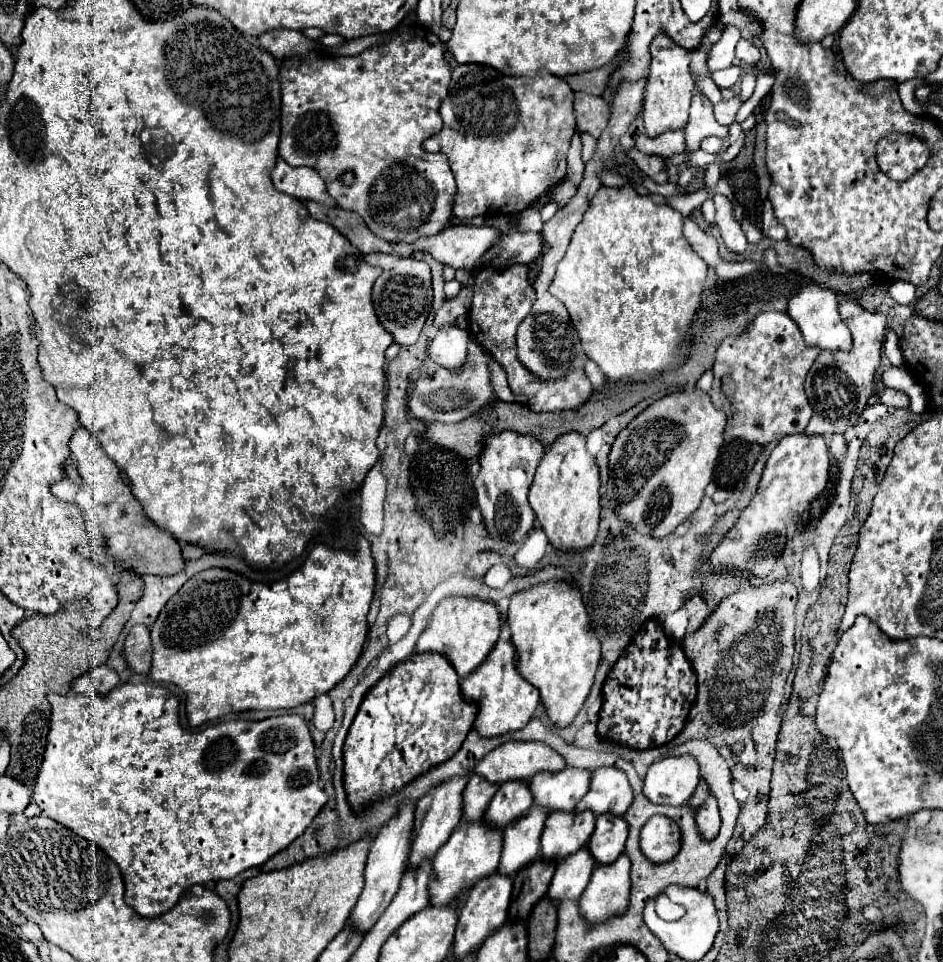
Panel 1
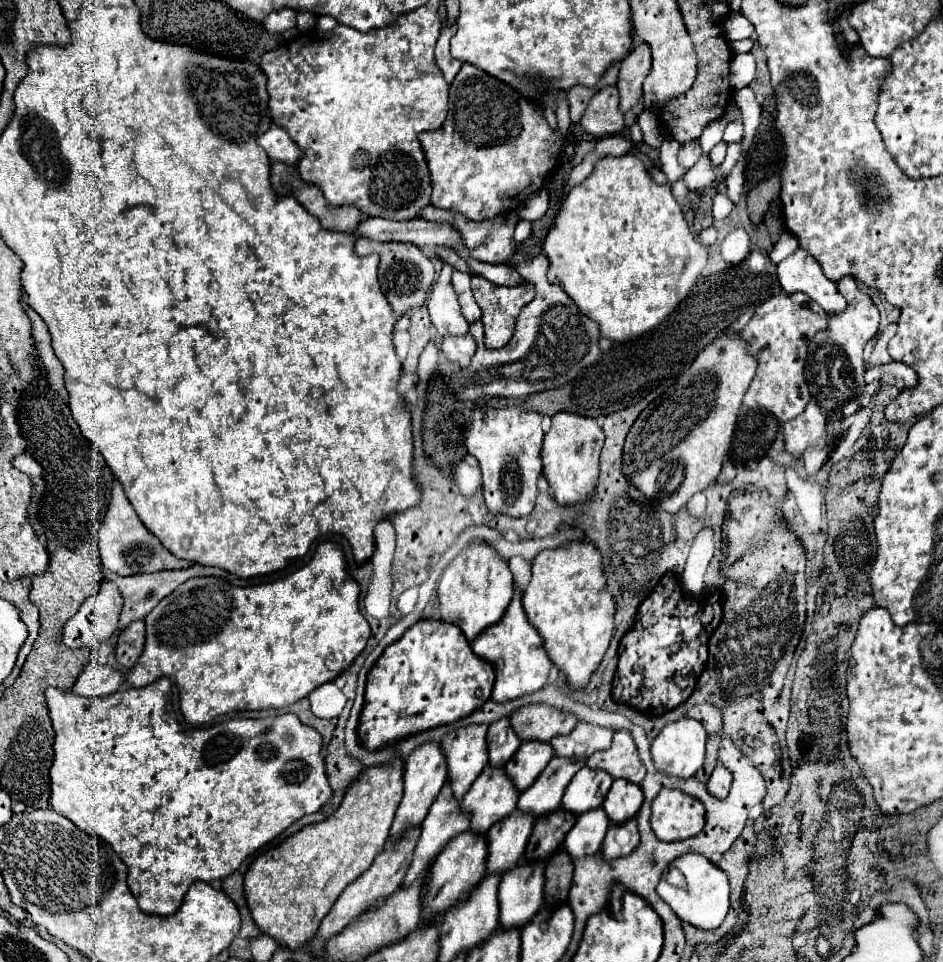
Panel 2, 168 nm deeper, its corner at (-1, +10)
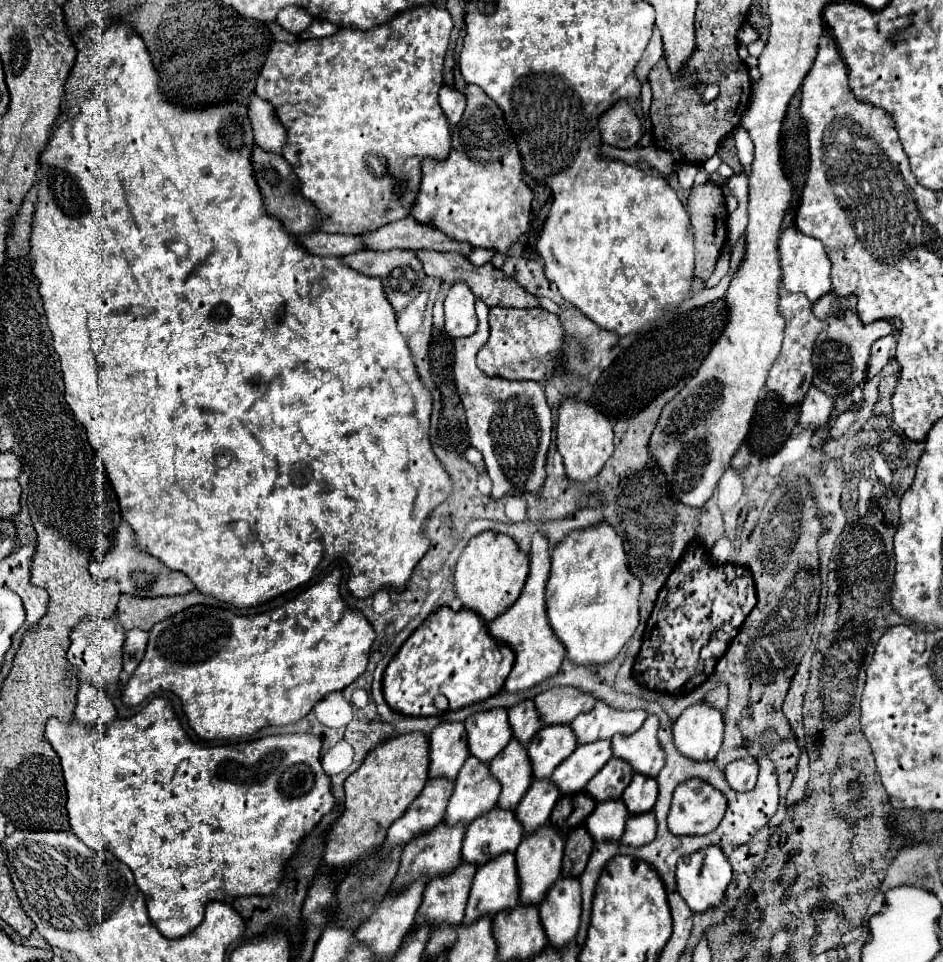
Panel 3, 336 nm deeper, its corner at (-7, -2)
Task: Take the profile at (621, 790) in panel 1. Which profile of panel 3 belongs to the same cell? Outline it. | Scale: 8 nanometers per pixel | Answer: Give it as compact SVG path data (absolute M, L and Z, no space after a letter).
M648 715L644 725L632 735L614 735L612 749L616 757L622 757L632 765L634 771L656 777L664 767L666 755L658 741L660 719L658 715Z

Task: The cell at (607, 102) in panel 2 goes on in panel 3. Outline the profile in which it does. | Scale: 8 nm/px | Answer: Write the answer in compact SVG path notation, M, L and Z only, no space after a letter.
M618 101L600 117L600 133L606 145L632 149L642 139L642 125L628 101Z

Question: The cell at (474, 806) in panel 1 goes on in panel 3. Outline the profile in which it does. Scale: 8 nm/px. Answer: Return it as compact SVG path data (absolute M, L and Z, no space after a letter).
M526 699L520 701L520 705L510 707L508 709L508 717L510 717L510 725L512 725L512 733L520 743L528 743L532 739L532 735L536 735L536 731L542 727L540 723L540 713L536 713L536 705L534 699Z

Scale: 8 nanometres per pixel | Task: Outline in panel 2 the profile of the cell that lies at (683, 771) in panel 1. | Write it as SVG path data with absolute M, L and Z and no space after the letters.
M688 717L666 725L652 741L652 761L666 777L692 777L704 761L704 727Z

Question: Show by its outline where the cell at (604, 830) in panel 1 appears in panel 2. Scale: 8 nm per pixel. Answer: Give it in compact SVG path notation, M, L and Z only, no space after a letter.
M618 779L612 783L602 809L606 811L610 825L614 823L626 823L636 817L640 805L642 805L642 789L634 783L626 783L624 779Z

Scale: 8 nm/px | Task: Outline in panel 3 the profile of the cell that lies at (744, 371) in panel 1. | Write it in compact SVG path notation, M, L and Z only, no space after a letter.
M786 293L780 297L780 313L786 319L786 331L784 331L784 343L782 343L782 351L776 359L776 363L770 369L770 377L766 381L768 389L778 393L780 397L784 397L786 403L802 403L814 369L812 369L812 351L814 351L814 341L818 337L818 333L824 329L824 323L820 319L816 319L814 311L812 311L812 303L808 299L804 299L804 295L792 295Z

